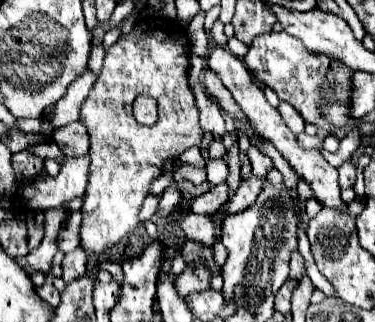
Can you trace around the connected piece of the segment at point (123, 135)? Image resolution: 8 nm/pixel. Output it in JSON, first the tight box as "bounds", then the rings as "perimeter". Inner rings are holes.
{"bounds":[80,18,204,254],"perimeter":[[[142,18],[136,22],[134,30],[122,36],[116,44],[106,50],[102,72],[92,86],[88,100],[84,100],[80,110],[80,120],[84,120],[90,134],[90,182],[86,188],[82,204],[82,230],[80,246],[88,254],[102,254],[116,246],[120,240],[128,238],[138,226],[138,210],[142,200],[148,196],[150,182],[160,176],[166,158],[176,158],[186,148],[200,146],[204,132],[198,124],[198,108],[194,102],[192,88],[188,86],[188,64],[190,48],[184,28],[168,18]],[[138,94],[152,96],[158,102],[158,120],[152,126],[142,126],[132,116],[132,102]]]}

